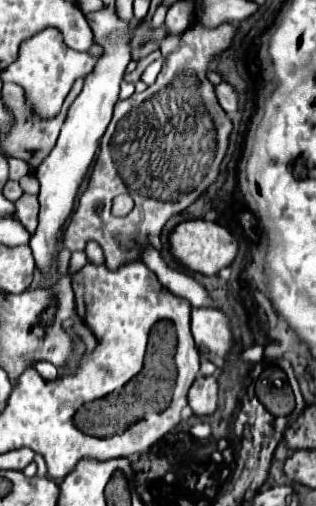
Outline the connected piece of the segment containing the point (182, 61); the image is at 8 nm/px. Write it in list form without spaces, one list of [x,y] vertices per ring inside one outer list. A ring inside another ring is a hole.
[[[196,18],[194,24],[190,24],[184,32],[174,36],[166,32],[164,24],[160,28],[150,28],[150,22],[144,22],[140,28],[134,30],[130,44],[158,42],[164,58],[164,68],[158,80],[152,86],[148,86],[142,94],[132,94],[130,98],[116,102],[114,118],[106,134],[102,136],[96,162],[92,164],[88,188],[84,194],[80,194],[74,218],[62,232],[63,244],[70,252],[84,250],[86,244],[94,240],[102,246],[106,256],[106,268],[110,270],[118,270],[122,264],[142,260],[142,250],[150,246],[148,236],[150,234],[160,236],[164,224],[172,216],[184,212],[218,180],[220,164],[226,156],[228,138],[232,134],[232,122],[218,104],[214,84],[208,80],[208,68],[218,54],[222,54],[234,44],[238,30],[240,26],[234,22],[222,22],[216,28],[208,28],[202,24],[200,18]],[[124,186],[126,186],[126,194],[130,194],[134,200],[134,210],[126,218],[114,218],[110,214],[112,198],[124,194]]]

